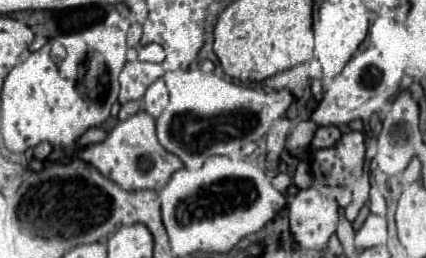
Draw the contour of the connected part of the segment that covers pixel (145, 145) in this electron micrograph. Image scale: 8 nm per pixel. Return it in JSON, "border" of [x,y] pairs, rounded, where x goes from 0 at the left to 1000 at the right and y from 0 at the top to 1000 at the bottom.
{"border":[[[324,434],[310,457],[282,473],[277,488],[268,488],[249,543],[235,558],[216,558],[188,581],[183,597],[192,620],[202,620],[207,636],[216,636],[221,651],[230,651],[249,690],[268,698],[277,721],[286,721],[291,736],[329,736],[329,729],[347,729],[347,736],[380,736],[399,682],[432,651],[432,628],[385,581],[366,535],[366,488],[362,488],[362,457],[347,450],[347,434]]]}

